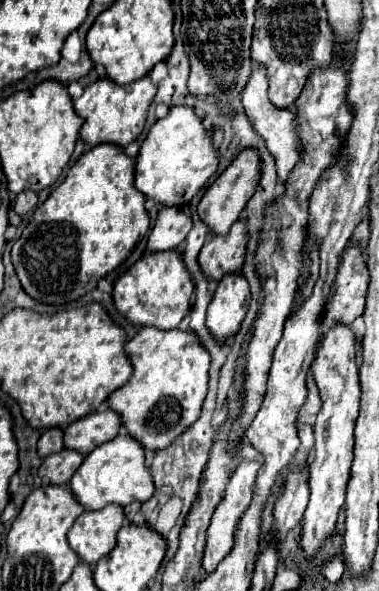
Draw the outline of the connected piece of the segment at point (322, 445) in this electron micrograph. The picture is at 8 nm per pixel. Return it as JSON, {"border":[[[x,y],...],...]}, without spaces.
{"border":[[[334,324],[322,338],[316,358],[310,366],[314,382],[318,386],[322,408],[314,424],[314,460],[310,462],[310,502],[304,512],[300,544],[304,552],[316,552],[324,538],[328,538],[336,526],[338,514],[346,500],[346,484],[352,468],[352,428],[358,416],[360,384],[358,384],[358,338],[348,324]]]}

